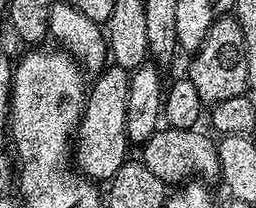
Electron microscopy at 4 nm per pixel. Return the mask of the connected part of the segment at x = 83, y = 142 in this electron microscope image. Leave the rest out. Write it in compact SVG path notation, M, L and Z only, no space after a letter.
M116 65L106 66L96 76L93 88L85 96L85 110L81 112L81 123L75 129L75 142L71 147L71 159L76 170L90 181L108 181L127 161L125 155L131 150L127 133L127 89L129 74Z

